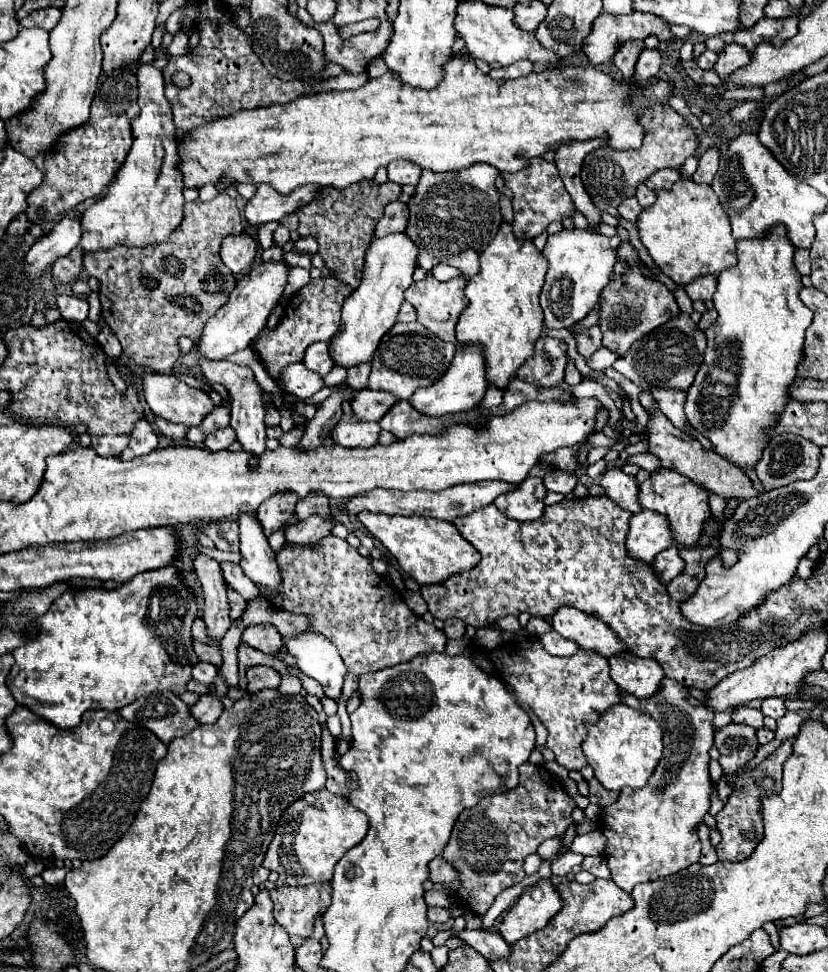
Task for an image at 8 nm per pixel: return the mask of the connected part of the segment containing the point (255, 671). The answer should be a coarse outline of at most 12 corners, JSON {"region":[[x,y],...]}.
{"region":[[253,665],[245,673],[247,693],[275,689],[281,675],[267,665]]}

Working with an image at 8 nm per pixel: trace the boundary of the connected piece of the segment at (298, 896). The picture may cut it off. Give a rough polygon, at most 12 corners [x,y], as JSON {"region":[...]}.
{"region":[[331,883],[277,887],[275,919],[309,937],[331,903]]}

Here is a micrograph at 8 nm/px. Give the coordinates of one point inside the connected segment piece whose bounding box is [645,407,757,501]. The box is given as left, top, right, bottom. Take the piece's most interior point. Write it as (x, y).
(676, 450)

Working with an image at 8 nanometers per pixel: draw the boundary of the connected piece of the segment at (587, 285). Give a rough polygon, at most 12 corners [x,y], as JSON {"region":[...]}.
{"region":[[549,235],[541,309],[569,329],[599,303],[619,237]]}

